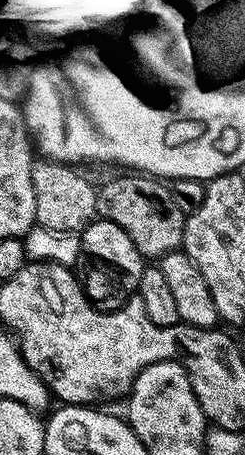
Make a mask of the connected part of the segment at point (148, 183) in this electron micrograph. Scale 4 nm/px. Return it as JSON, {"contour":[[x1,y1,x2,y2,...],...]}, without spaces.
{"contour":[[130,172,126,178,114,178,96,191,96,213,103,221,118,224,130,240,134,240,134,248,138,248,145,260,158,260,162,255,181,249,184,245,185,215,178,212,172,199,172,191,161,179,145,176,140,172]]}

